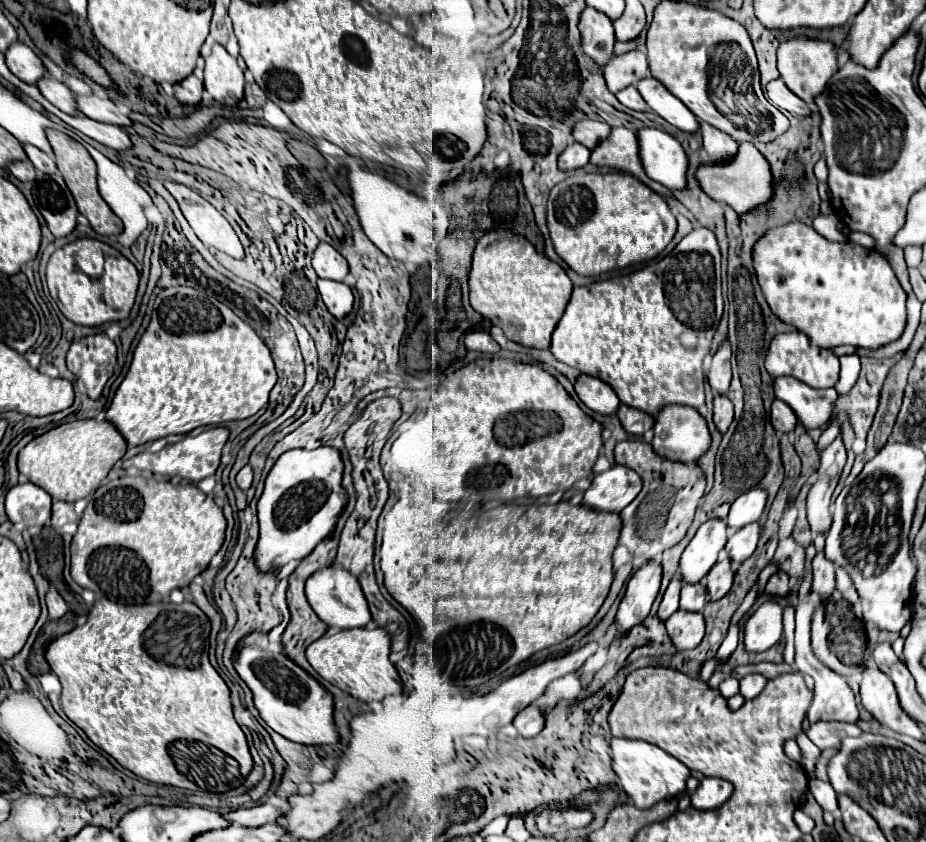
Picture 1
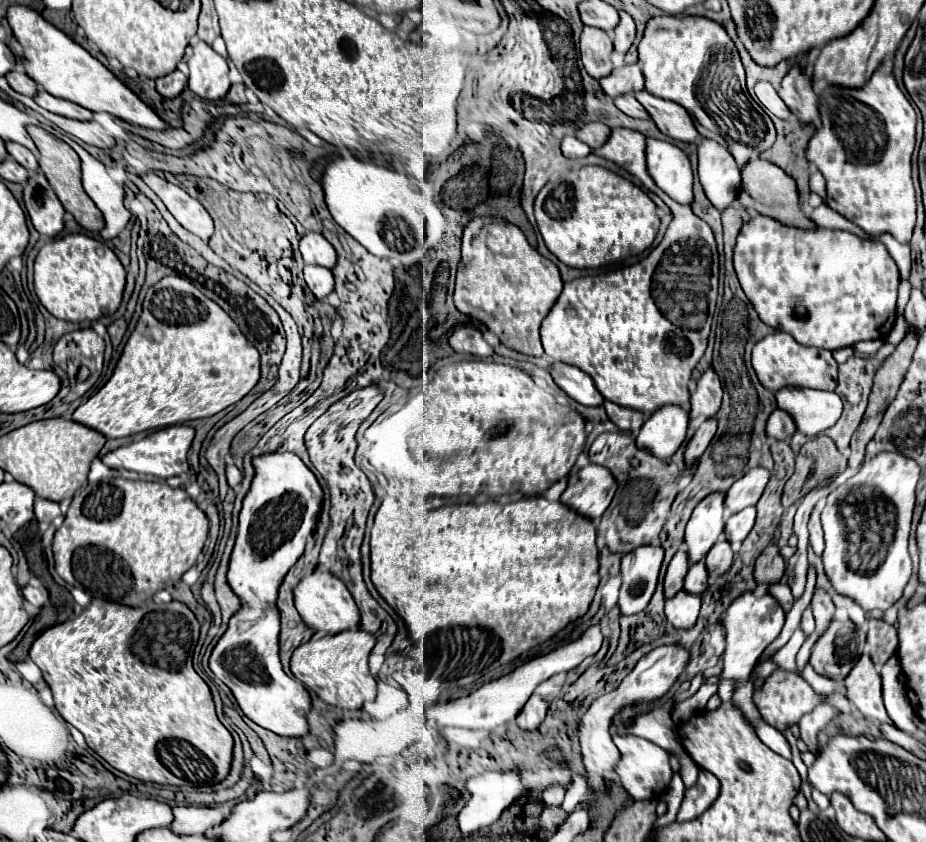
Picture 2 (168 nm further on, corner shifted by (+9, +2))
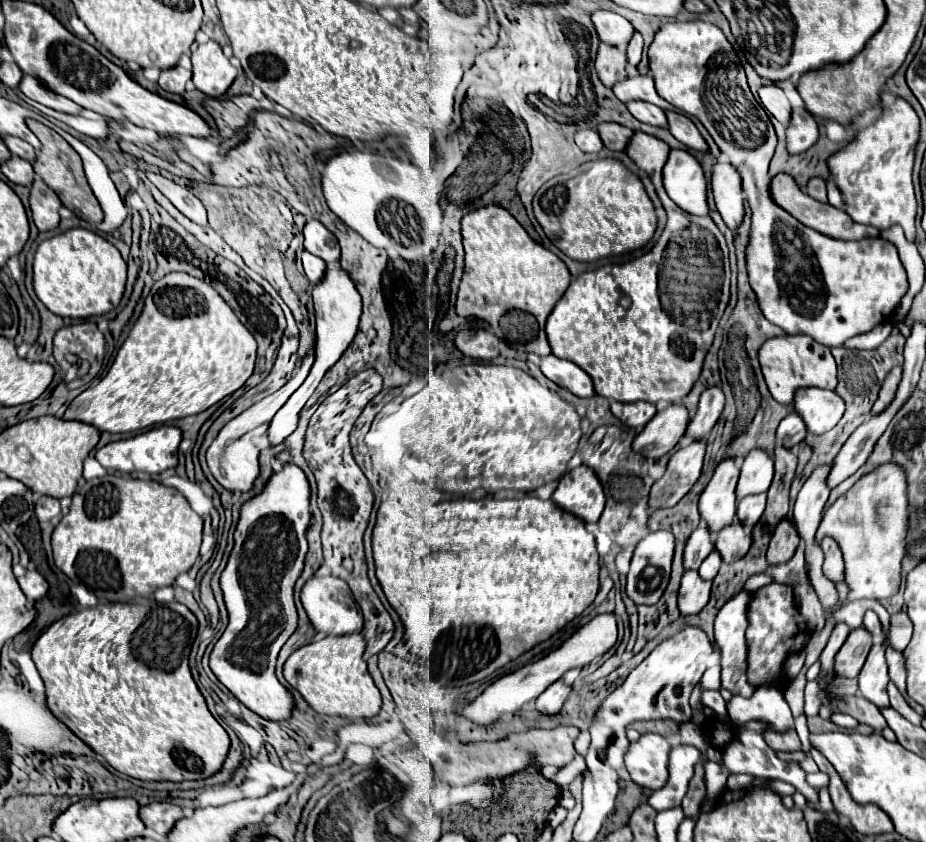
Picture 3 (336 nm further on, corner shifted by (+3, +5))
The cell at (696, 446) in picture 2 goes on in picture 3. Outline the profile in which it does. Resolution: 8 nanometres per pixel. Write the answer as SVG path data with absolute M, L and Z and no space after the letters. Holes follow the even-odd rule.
M707 439L693 441L687 447L681 447L667 465L665 475L655 481L649 493L649 505L651 509L659 507L673 507L677 501L689 493L689 489L695 485L695 481L701 475L703 457L705 457Z

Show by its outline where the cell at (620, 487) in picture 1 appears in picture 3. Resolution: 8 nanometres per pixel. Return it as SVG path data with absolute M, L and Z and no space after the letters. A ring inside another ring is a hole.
M585 465L567 471L561 477L559 487L551 499L585 523L595 523L605 507L601 481L597 479L597 475L593 475L593 469Z

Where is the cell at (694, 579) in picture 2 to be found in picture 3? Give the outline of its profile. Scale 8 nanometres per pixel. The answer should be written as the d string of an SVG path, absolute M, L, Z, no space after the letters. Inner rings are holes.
M711 551L709 557L707 557L707 559L701 563L701 567L699 567L699 575L701 575L701 579L711 581L711 579L717 575L719 565L721 565L721 555L719 555L717 551Z

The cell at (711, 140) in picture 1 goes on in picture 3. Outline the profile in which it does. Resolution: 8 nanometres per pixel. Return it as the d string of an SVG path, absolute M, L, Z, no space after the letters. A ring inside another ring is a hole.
M715 163L711 175L711 189L715 197L717 211L731 231L743 219L743 195L741 195L741 175L731 163Z

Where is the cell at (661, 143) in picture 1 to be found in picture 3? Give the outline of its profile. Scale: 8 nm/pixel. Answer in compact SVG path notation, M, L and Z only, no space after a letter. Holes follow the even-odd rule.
M671 149L663 167L667 195L691 215L707 215L707 183L699 161L685 149Z

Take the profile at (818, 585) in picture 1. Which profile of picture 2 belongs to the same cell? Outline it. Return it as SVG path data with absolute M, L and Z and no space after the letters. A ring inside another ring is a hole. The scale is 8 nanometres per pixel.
M815 588L815 594L813 594L813 600L811 600L811 610L813 610L813 616L815 616L815 622L817 622L817 634L825 634L825 630L829 628L831 620L835 618L835 604L831 600L831 596L821 590L821 588Z

